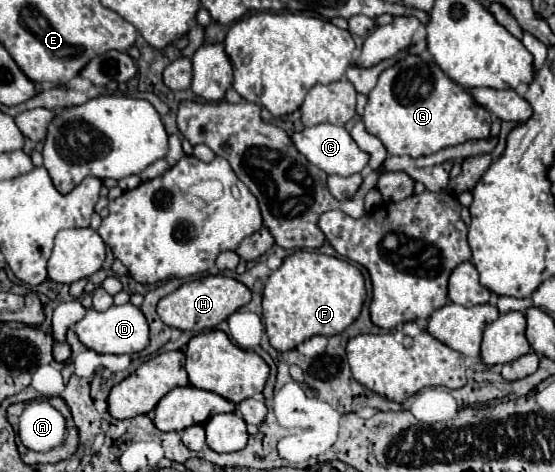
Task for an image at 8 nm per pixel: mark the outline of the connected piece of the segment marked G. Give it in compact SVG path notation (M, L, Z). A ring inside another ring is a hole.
M406 55L380 73L376 87L368 93L362 121L366 131L384 143L388 155L422 157L468 139L488 137L492 115L464 87L448 79L436 63Z

